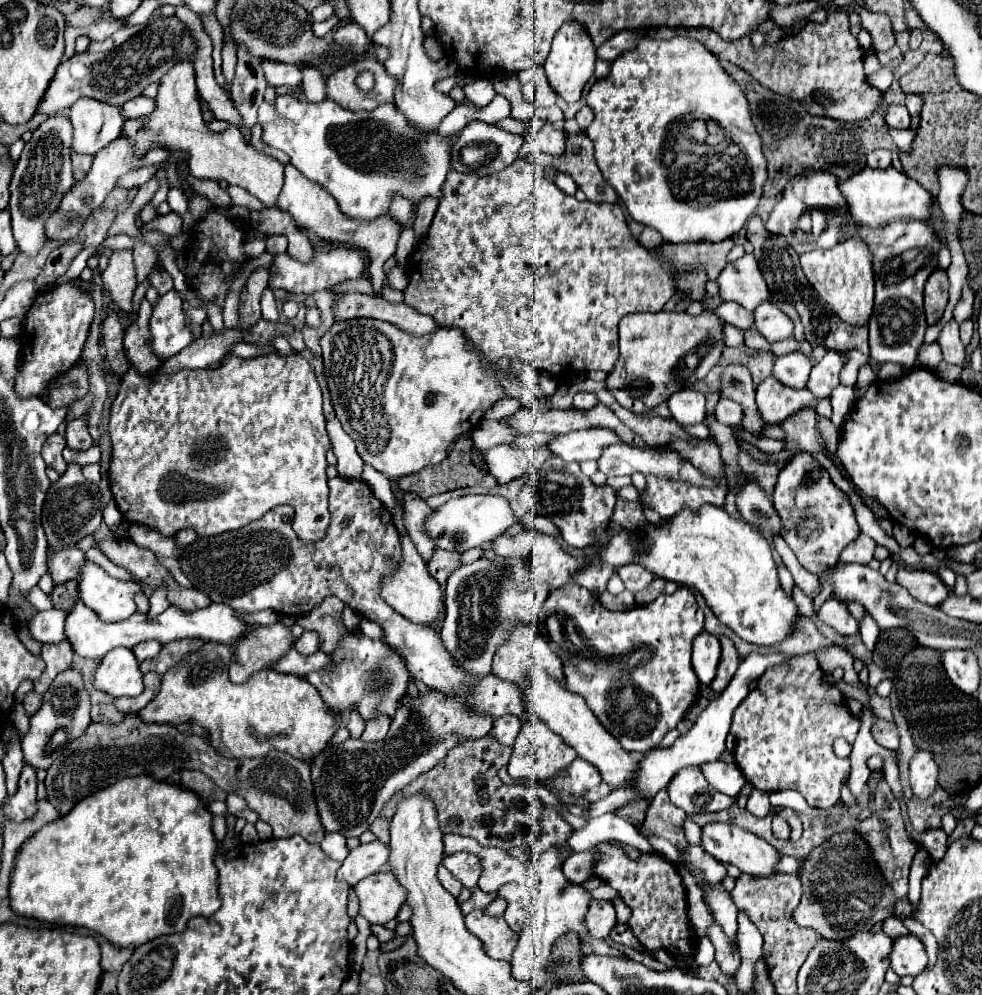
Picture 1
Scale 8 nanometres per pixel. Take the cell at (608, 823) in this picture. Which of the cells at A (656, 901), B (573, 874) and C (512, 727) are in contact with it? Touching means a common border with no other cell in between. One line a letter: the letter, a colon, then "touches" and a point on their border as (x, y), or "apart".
A: touches (601, 842)
B: touches (584, 850)
C: apart

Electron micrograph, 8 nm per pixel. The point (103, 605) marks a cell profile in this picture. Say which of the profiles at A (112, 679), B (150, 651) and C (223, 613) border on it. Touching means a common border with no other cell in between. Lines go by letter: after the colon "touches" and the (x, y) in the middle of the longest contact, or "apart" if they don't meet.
A: apart
B: apart
C: touches (106, 620)

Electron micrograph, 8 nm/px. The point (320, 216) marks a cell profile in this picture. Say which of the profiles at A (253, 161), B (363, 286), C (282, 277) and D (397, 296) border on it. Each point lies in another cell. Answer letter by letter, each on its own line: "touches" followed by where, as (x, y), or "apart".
A: touches (282, 185)
B: touches (371, 284)
C: touches (352, 247)
D: touches (381, 285)

